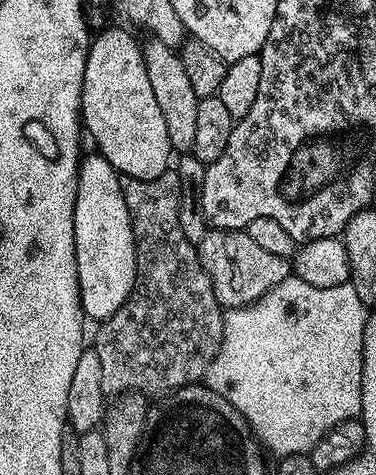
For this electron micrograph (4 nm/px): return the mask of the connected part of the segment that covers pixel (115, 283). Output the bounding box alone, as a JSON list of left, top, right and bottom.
[75,154,137,321]

